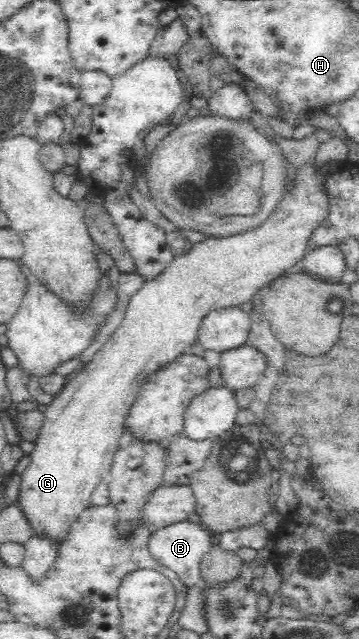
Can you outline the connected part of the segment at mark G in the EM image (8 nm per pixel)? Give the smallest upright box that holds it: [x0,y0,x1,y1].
[16,160,343,540]

